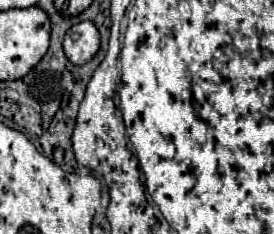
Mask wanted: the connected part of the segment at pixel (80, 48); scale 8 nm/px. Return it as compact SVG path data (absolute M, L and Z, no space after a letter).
M80 21L66 31L64 53L74 65L88 63L100 49L100 33L94 21Z

